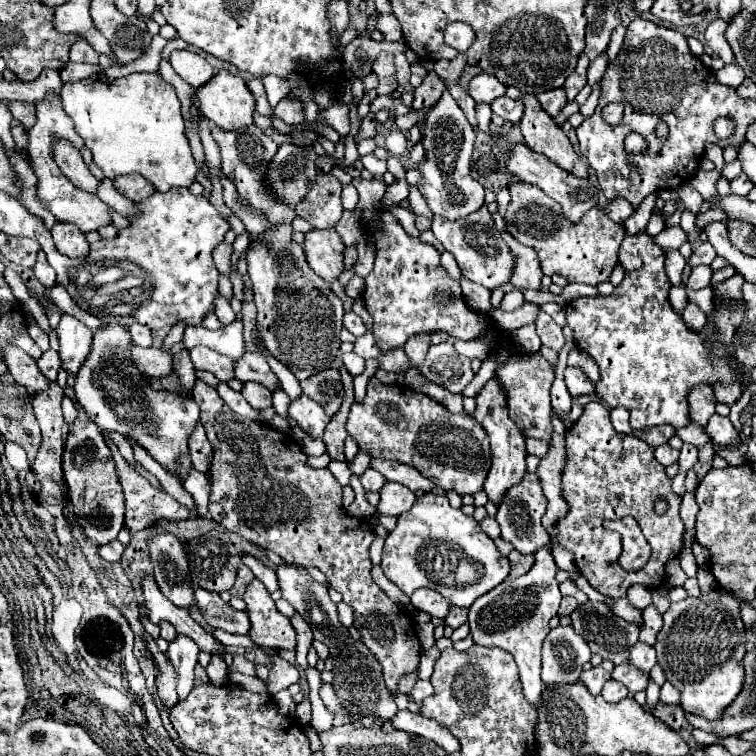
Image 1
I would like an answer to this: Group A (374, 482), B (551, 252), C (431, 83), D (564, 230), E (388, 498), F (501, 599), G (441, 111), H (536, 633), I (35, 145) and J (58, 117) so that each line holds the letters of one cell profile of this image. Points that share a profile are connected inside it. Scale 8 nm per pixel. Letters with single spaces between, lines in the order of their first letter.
A
B D
C
E
F H
G
I J

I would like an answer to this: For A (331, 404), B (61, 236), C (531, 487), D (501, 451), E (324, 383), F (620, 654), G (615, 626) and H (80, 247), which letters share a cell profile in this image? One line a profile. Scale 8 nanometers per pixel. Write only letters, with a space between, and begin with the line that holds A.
A E
B H
C
D
F G

